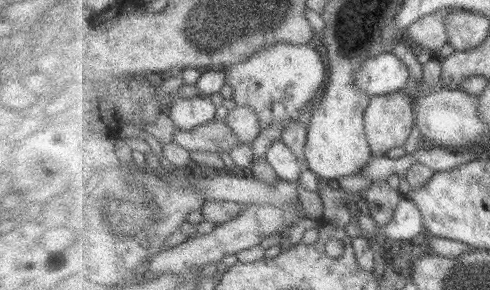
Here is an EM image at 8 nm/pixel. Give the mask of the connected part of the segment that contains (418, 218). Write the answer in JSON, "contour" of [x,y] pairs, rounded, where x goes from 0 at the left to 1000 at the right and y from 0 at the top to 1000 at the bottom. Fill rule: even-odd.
{"contour":[[[835,679],[822,683],[814,714],[808,721],[798,772],[782,797],[782,817],[792,828],[839,831],[851,810],[867,800],[869,762],[863,724],[855,717],[847,690]]]}

